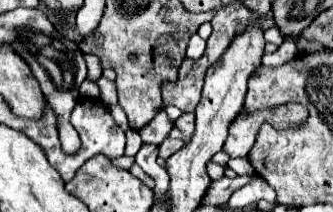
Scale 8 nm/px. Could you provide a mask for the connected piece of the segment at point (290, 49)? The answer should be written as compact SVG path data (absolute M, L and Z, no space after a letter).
M286 39L284 43L274 53L264 53L262 57L262 65L268 67L281 66L299 54L296 43L292 39Z

